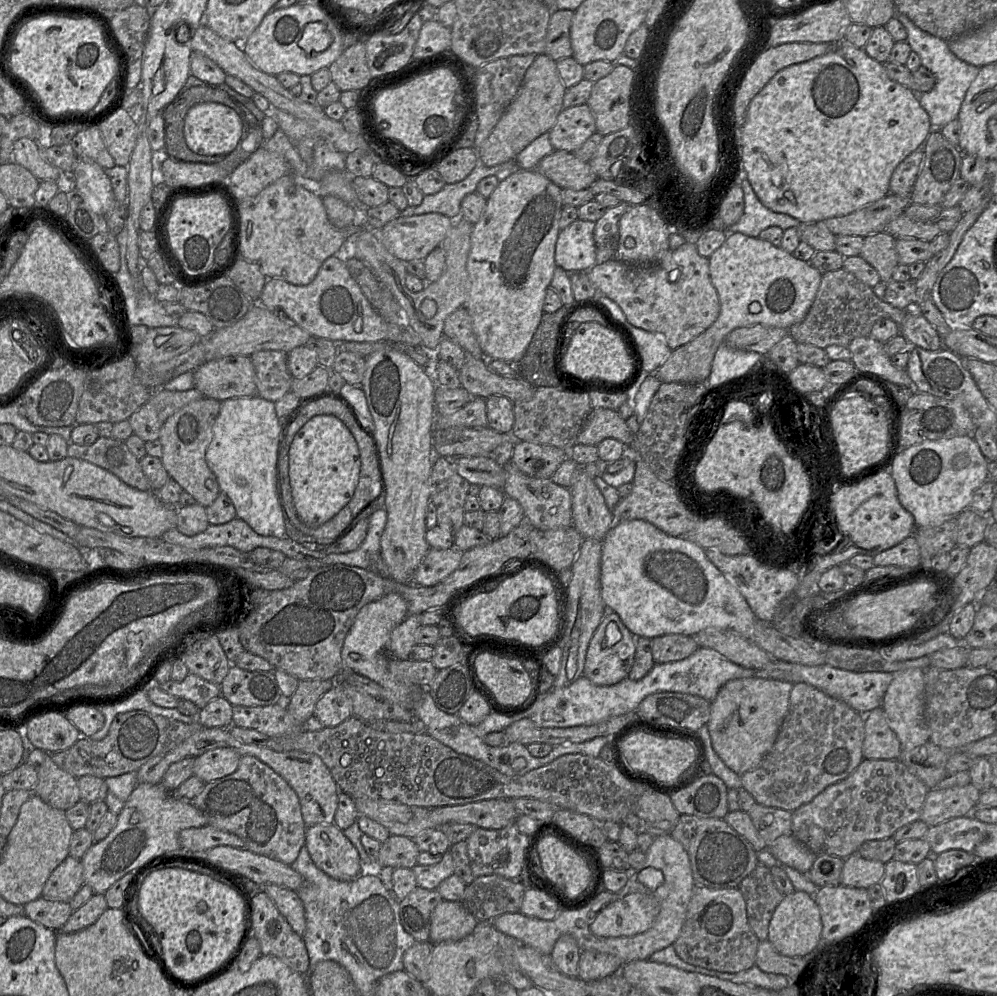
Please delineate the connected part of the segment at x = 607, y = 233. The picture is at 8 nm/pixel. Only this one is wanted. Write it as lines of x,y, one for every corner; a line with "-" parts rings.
621,202
617,206
606,208
604,215
595,222
594,241
597,264
615,258
618,244
618,223
629,206
634,205

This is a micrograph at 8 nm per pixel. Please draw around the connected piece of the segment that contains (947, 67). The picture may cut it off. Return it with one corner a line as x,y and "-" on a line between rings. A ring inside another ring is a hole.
897,13
895,17
905,27
907,32
906,42
911,50
919,55
921,65
936,78
935,86
929,92
918,94
918,96
919,103
927,112
932,127
941,130
946,124
957,119
965,94
977,77
981,67
967,64
957,58
949,49
947,41
921,30
906,15

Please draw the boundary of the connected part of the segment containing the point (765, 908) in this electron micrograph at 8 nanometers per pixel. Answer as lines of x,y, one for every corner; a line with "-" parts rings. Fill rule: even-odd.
759,864
738,885
746,904
748,923
759,941
768,939
768,926
784,895
774,884
769,867

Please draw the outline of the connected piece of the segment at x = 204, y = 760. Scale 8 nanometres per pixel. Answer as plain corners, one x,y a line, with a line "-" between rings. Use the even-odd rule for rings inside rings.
227,747
208,750
195,758
194,775
208,783
236,771
241,755

